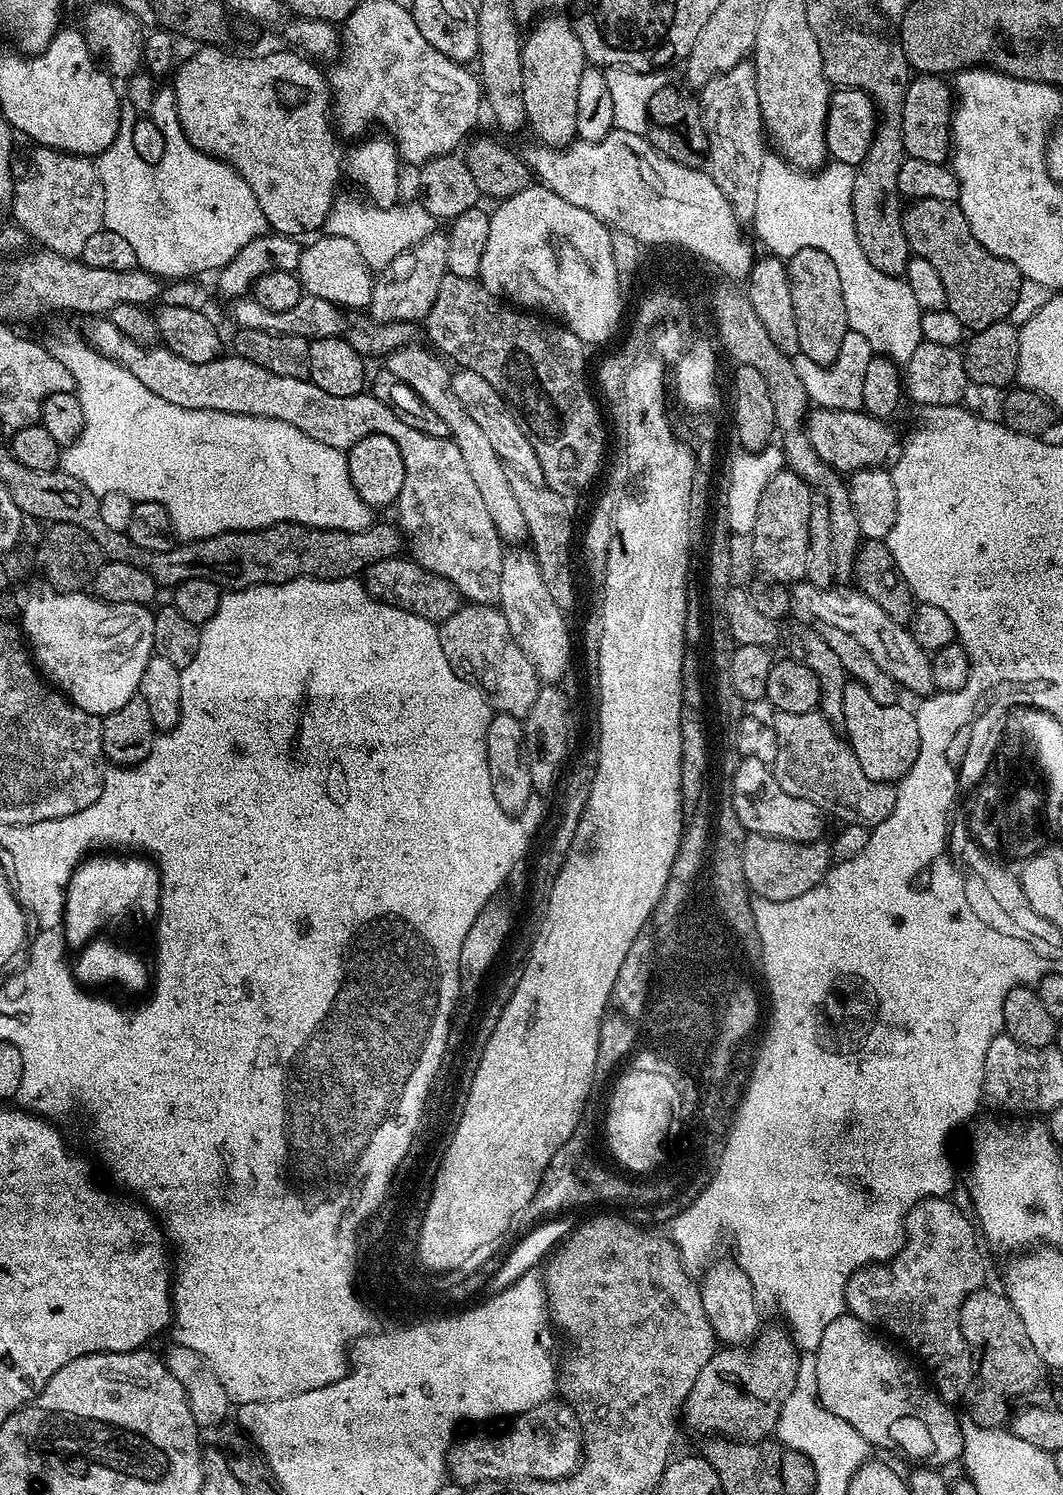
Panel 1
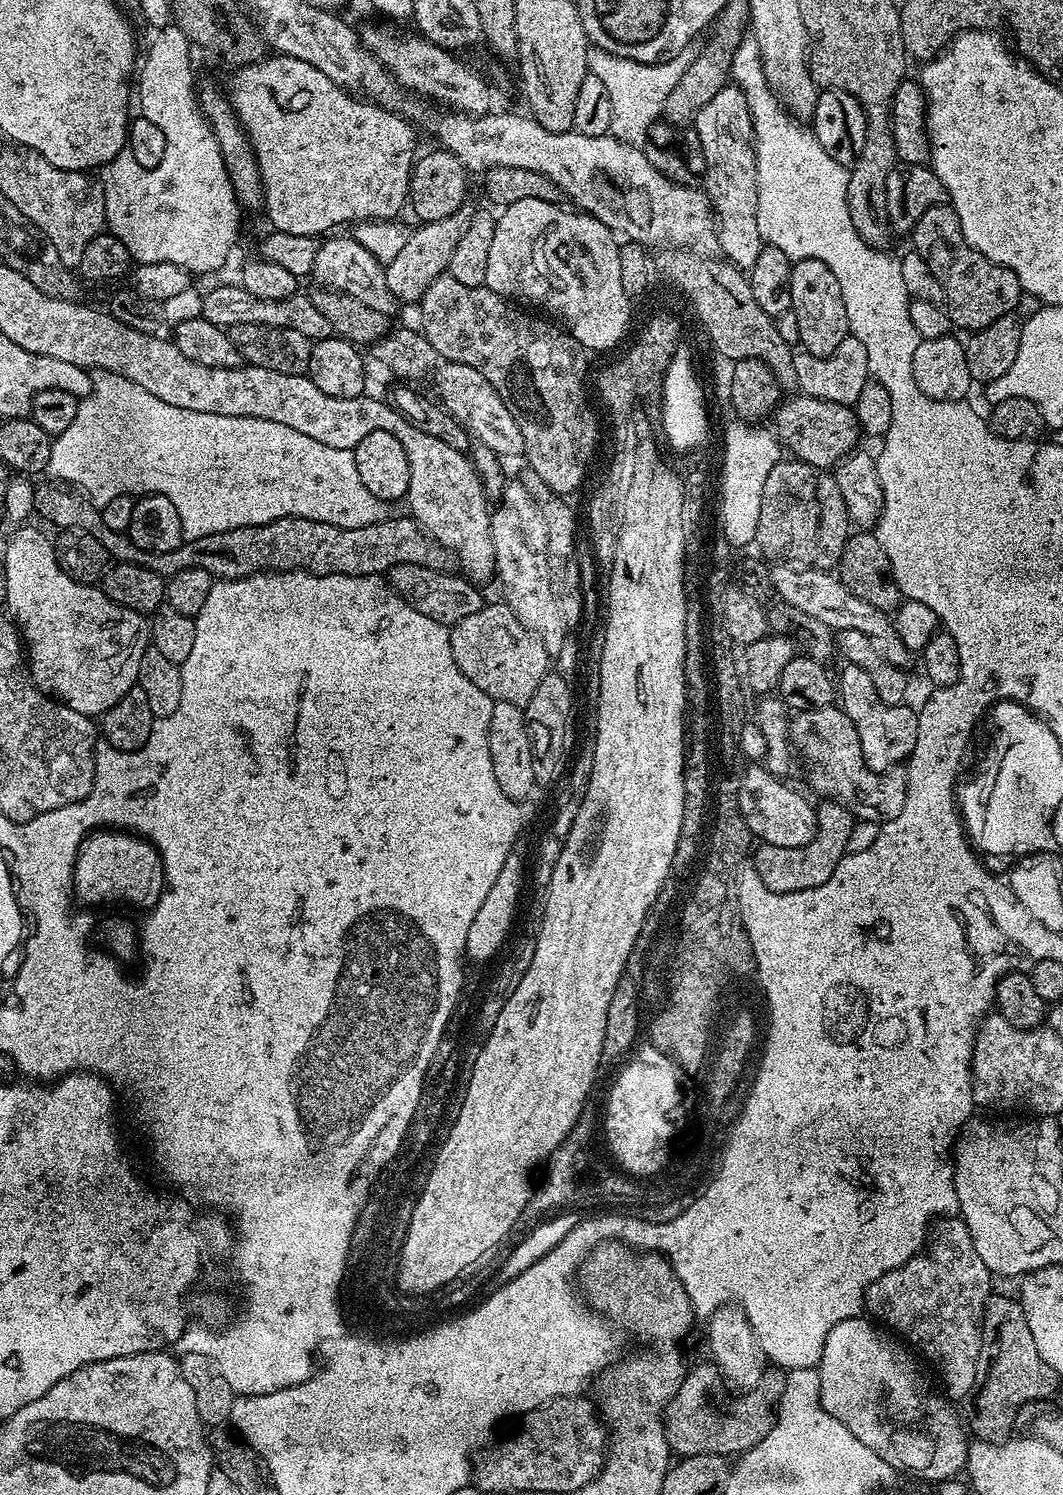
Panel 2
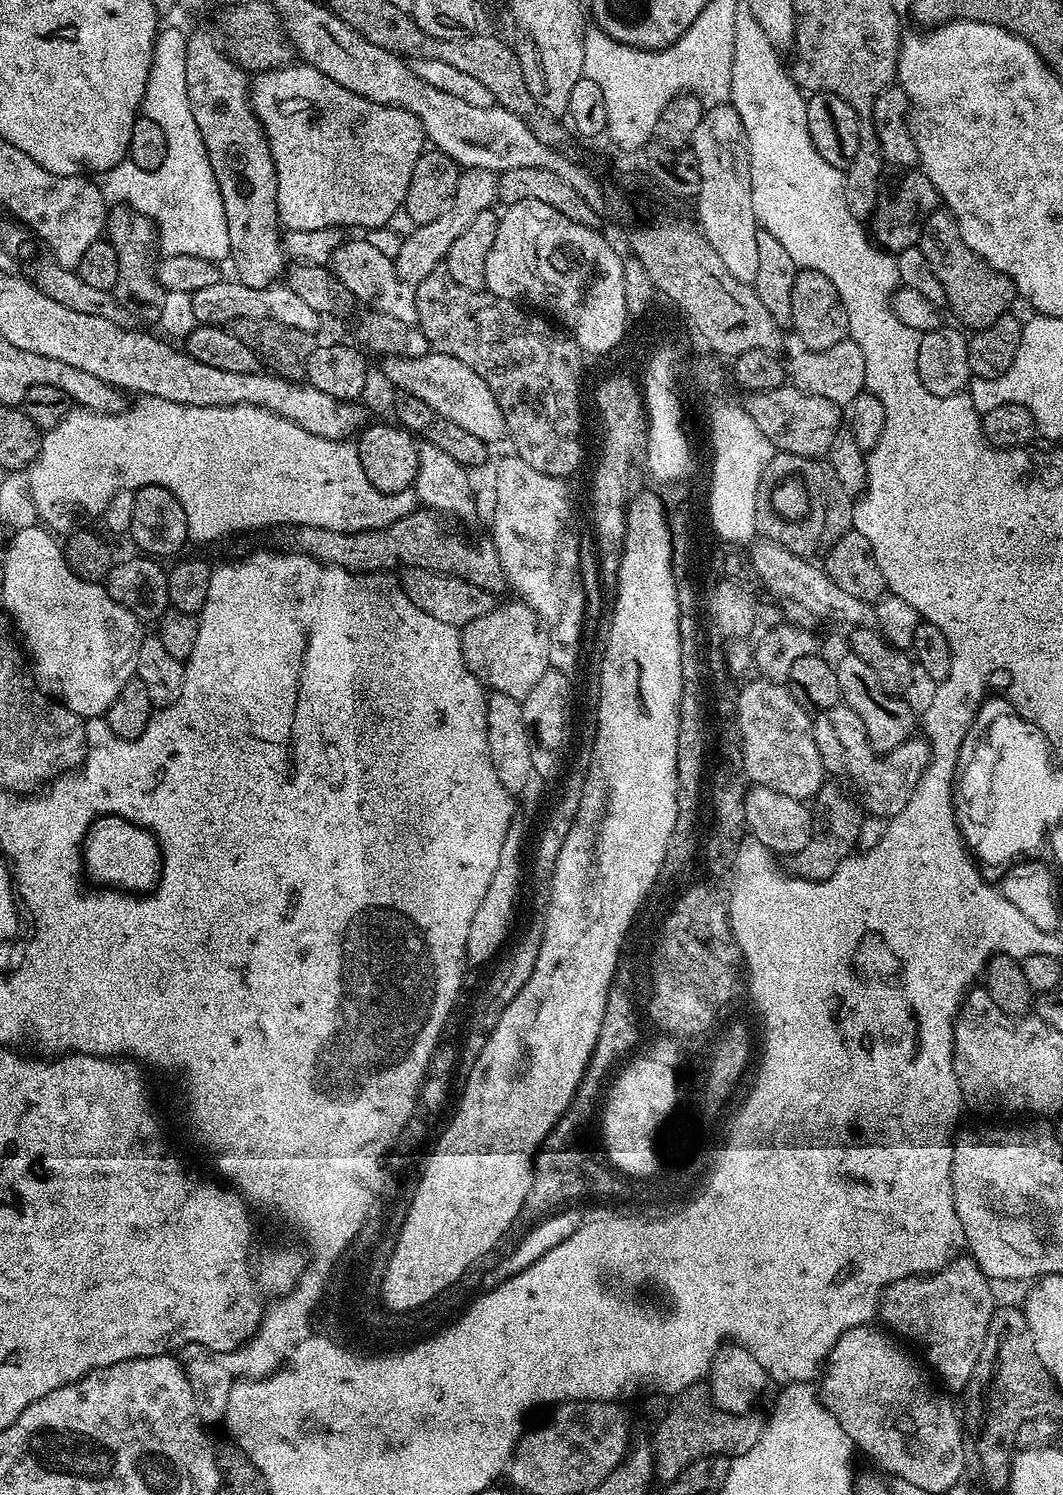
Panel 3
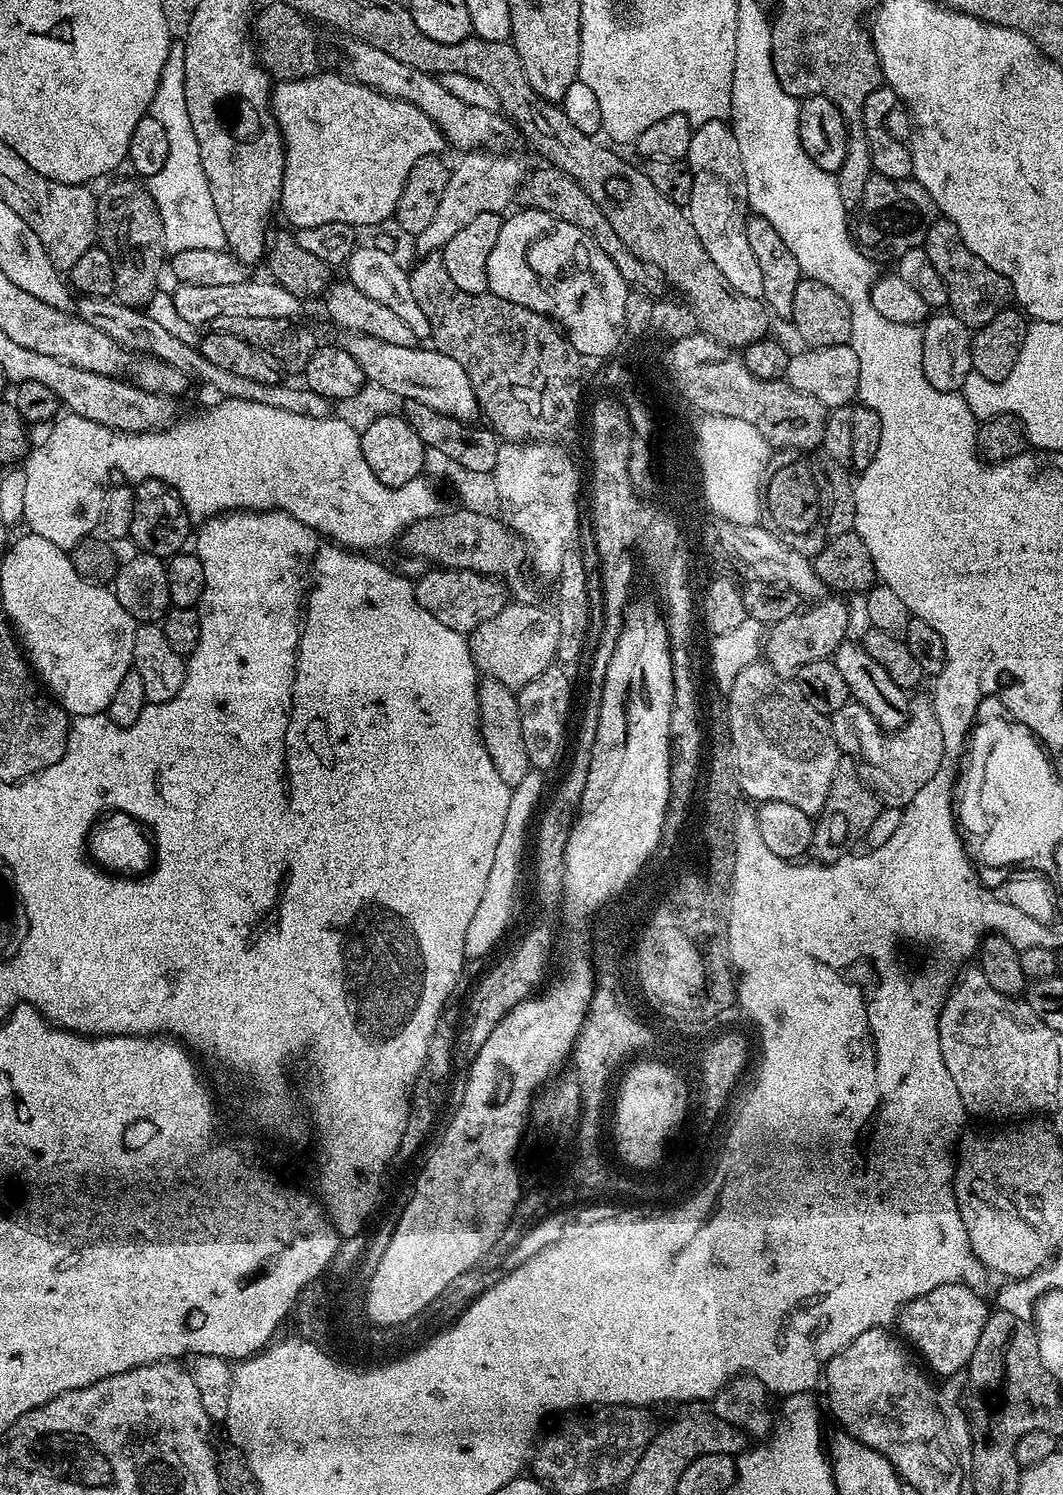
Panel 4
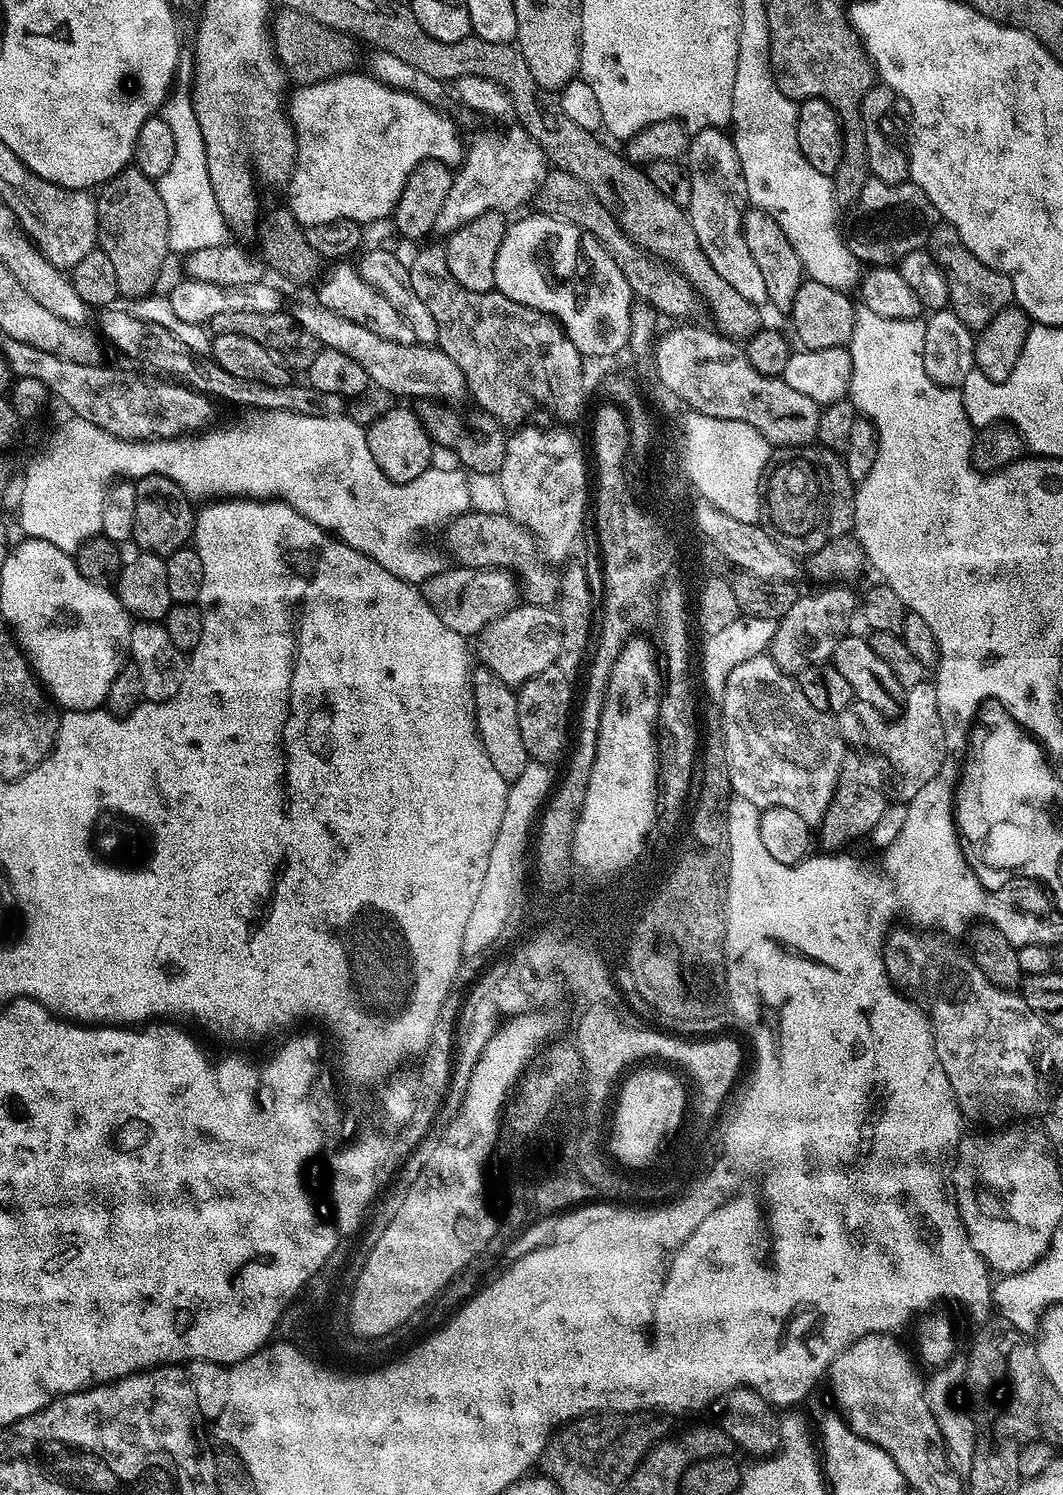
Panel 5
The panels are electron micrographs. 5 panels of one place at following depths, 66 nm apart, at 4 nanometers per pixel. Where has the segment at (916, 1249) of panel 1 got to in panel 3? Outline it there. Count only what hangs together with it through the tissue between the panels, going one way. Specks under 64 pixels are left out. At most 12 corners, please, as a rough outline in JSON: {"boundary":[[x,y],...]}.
{"boundary":[[972,1257],[884,1289],[878,1316],[963,1392],[998,1301]]}

